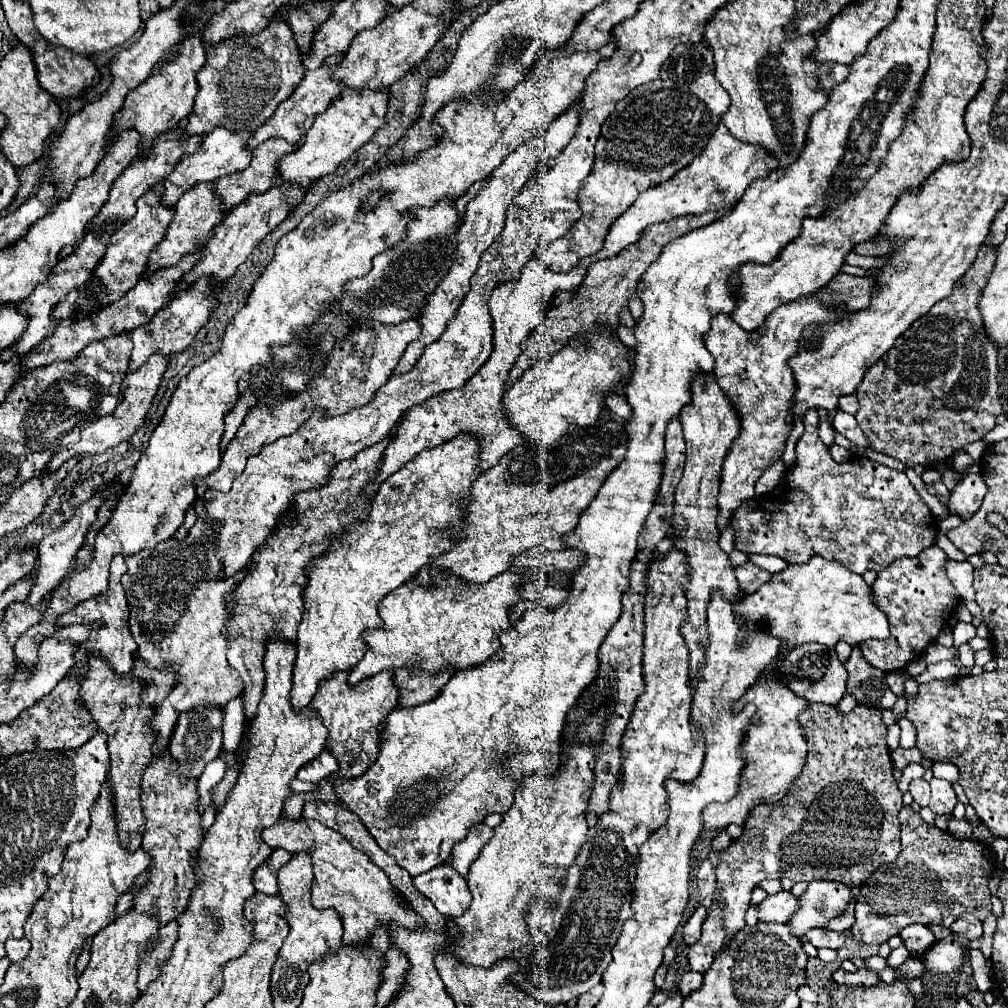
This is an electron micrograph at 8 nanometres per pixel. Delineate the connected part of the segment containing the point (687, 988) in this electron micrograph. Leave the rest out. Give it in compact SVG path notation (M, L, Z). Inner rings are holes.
M688 971L682 975L680 983L678 983L678 991L682 995L690 995L692 991L696 991L698 987L702 985L702 973L694 973L694 971Z

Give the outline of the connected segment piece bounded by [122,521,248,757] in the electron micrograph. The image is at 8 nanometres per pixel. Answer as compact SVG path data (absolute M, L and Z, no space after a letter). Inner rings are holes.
M196 521L186 539L178 541L170 537L158 543L154 549L144 549L142 553L138 553L138 557L128 557L128 571L122 575L122 585L130 607L130 633L138 643L140 659L152 669L170 669L176 673L172 691L162 703L154 705L154 715L150 719L150 727L156 735L156 743L152 745L154 757L160 757L168 747L172 731L182 713L194 711L196 707L224 709L228 701L236 699L242 693L242 681L238 679L238 673L234 673L234 669L230 669L226 663L226 621L230 617L230 609L228 605L224 605L224 593L232 593L232 589L238 585L236 581L242 581L248 569L242 569L228 579L222 577L222 561L218 559L216 545L208 535L214 535L214 529L202 521Z

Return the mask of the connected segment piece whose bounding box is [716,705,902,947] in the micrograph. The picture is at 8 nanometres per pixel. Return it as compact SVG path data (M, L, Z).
M808 705L808 709L804 713L798 715L798 723L802 725L804 731L804 739L808 743L808 755L806 755L806 763L802 773L792 781L788 793L782 797L782 801L774 803L774 805L758 805L756 809L752 809L748 821L744 823L744 833L742 837L734 839L724 851L720 851L720 863L716 867L716 901L722 907L722 925L726 931L726 943L724 947L730 945L732 937L744 929L744 915L748 911L750 905L750 893L754 887L758 887L758 883L762 879L782 879L788 877L790 881L838 881L844 883L846 887L858 887L862 885L862 881L866 881L866 877L870 877L870 873L882 865L882 863L890 863L894 861L894 857L898 857L900 853L900 821L898 821L898 811L902 807L902 793L898 791L898 783L892 777L892 761L890 761L890 753L886 747L886 725L882 723L882 713L878 709L866 709L866 707L854 707L854 711L842 715L836 711L834 705Z

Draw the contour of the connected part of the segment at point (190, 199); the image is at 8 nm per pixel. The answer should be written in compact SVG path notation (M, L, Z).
M196 185L194 189L188 189L180 201L176 203L174 207L174 217L168 225L168 231L164 235L164 239L156 245L156 249L152 249L150 253L150 259L146 263L146 271L142 273L142 277L146 275L152 275L154 271L158 269L164 269L164 267L170 267L170 265L176 265L184 255L190 255L190 253L198 253L202 249L202 245L208 241L212 229L218 225L218 221L222 221L222 209L218 209L216 201L214 201L214 193L210 193L210 185Z

